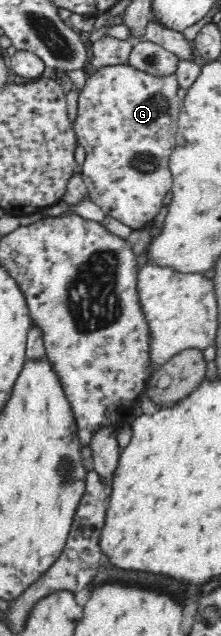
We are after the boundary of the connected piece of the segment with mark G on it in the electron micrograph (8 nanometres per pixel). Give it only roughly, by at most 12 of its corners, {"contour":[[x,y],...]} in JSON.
{"contour":[[176,74],[87,77],[87,197],[132,229],[172,189]]}

